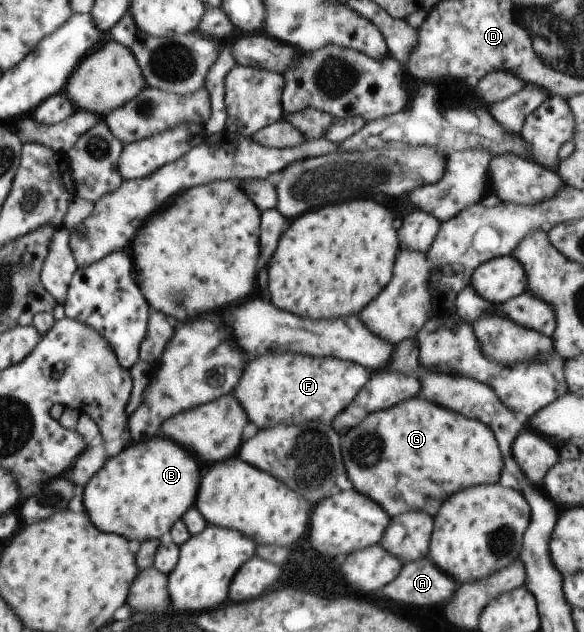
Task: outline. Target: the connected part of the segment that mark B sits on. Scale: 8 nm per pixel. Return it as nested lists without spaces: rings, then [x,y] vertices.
[[[151,438],[109,458],[85,486],[83,504],[101,532],[115,532],[139,544],[143,540],[159,541],[195,502],[199,478],[197,462],[187,450],[167,438]]]

